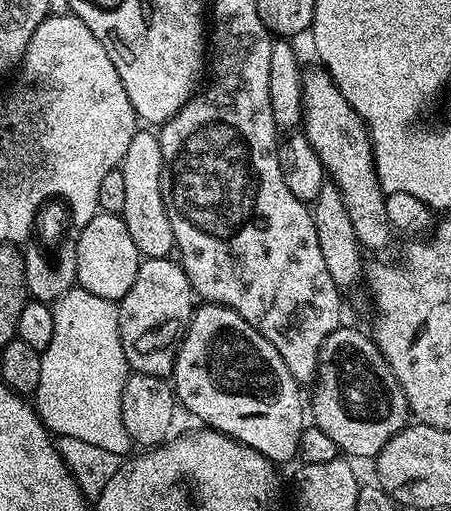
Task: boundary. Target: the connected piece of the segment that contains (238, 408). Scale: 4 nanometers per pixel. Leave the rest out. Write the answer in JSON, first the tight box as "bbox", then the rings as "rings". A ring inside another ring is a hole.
{"bbox":[173,302,305,464],"rings":[[[216,302],[200,307],[192,313],[179,351],[175,353],[173,389],[178,405],[182,409],[184,406],[193,417],[200,418],[204,427],[227,434],[242,446],[261,452],[261,456],[273,463],[282,464],[295,458],[305,427],[305,398],[299,395],[300,383],[296,382],[289,368],[285,368],[285,360],[281,360],[277,348],[273,348],[257,328],[241,320],[233,308],[219,306]]]}

